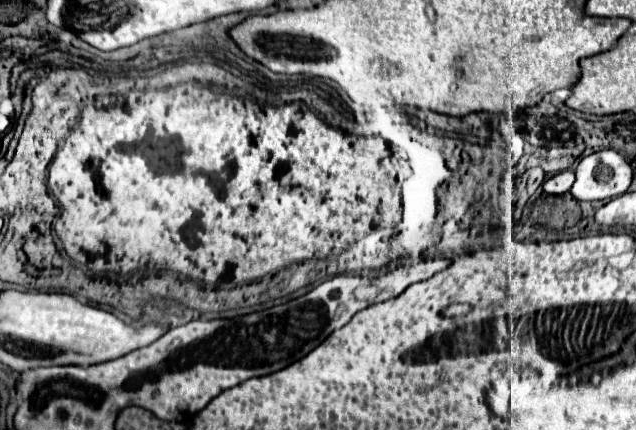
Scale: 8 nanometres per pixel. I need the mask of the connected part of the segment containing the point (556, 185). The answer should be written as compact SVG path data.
M567 169L567 171L561 171L557 175L551 175L543 183L543 189L549 195L563 195L563 193L567 193L573 187L573 183L575 183L575 173Z

